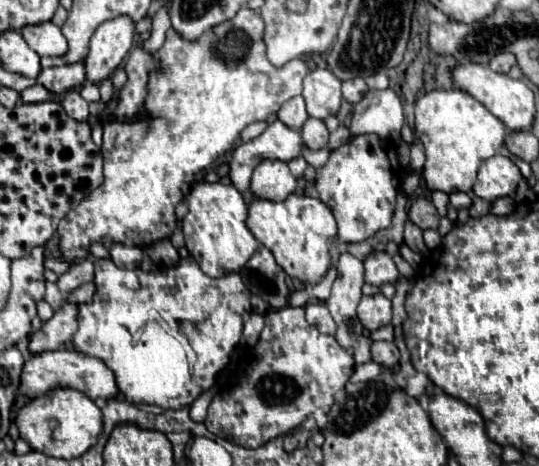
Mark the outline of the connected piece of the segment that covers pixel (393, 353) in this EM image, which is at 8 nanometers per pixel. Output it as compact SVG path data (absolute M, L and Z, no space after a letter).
M376 341L372 343L372 361L384 365L384 367L394 367L400 359L400 353L394 343L390 341Z

